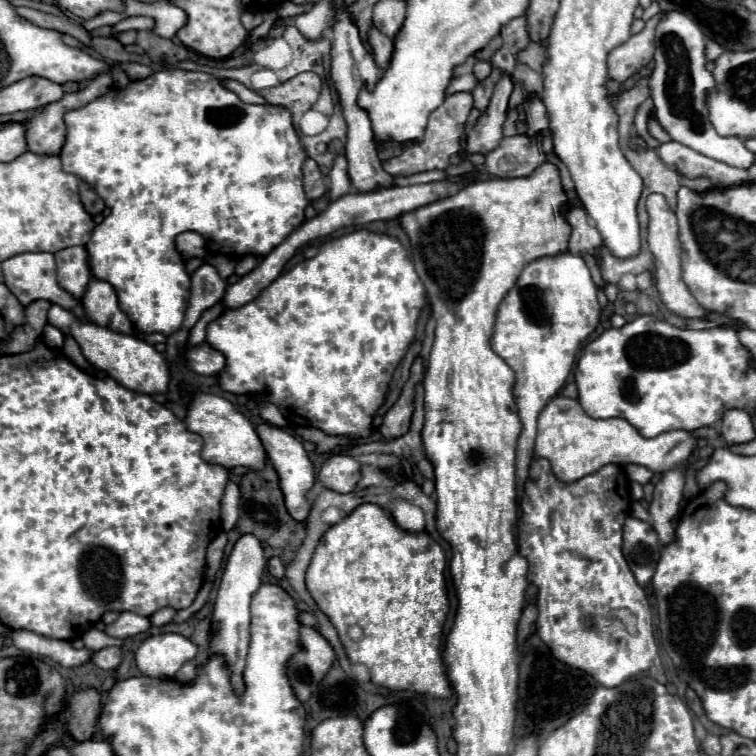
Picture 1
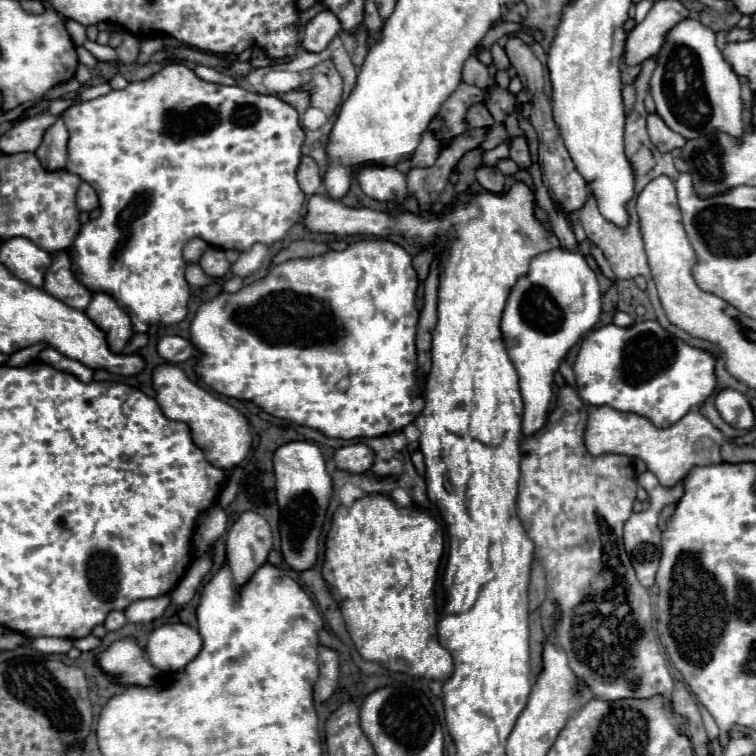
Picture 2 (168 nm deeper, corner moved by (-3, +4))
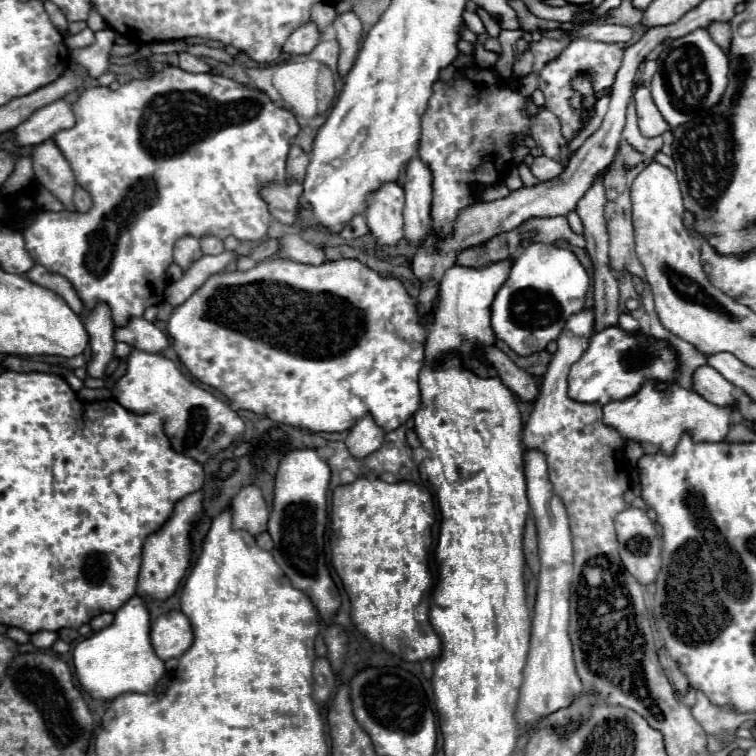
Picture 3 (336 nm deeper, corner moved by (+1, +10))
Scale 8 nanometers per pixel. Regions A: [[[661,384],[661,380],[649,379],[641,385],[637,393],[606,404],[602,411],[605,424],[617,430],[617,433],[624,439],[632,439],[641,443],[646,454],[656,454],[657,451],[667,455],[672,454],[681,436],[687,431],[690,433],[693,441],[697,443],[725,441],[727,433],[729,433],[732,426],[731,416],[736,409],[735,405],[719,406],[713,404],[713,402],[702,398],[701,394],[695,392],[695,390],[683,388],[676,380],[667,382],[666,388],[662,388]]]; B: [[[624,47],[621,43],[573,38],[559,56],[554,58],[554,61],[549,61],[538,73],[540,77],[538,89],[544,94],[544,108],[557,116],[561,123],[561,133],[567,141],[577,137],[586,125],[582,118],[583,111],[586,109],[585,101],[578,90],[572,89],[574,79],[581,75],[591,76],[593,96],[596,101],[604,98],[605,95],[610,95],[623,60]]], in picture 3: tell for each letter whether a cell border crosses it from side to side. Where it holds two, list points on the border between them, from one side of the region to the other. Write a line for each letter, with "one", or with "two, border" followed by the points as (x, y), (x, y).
A: one
B: one

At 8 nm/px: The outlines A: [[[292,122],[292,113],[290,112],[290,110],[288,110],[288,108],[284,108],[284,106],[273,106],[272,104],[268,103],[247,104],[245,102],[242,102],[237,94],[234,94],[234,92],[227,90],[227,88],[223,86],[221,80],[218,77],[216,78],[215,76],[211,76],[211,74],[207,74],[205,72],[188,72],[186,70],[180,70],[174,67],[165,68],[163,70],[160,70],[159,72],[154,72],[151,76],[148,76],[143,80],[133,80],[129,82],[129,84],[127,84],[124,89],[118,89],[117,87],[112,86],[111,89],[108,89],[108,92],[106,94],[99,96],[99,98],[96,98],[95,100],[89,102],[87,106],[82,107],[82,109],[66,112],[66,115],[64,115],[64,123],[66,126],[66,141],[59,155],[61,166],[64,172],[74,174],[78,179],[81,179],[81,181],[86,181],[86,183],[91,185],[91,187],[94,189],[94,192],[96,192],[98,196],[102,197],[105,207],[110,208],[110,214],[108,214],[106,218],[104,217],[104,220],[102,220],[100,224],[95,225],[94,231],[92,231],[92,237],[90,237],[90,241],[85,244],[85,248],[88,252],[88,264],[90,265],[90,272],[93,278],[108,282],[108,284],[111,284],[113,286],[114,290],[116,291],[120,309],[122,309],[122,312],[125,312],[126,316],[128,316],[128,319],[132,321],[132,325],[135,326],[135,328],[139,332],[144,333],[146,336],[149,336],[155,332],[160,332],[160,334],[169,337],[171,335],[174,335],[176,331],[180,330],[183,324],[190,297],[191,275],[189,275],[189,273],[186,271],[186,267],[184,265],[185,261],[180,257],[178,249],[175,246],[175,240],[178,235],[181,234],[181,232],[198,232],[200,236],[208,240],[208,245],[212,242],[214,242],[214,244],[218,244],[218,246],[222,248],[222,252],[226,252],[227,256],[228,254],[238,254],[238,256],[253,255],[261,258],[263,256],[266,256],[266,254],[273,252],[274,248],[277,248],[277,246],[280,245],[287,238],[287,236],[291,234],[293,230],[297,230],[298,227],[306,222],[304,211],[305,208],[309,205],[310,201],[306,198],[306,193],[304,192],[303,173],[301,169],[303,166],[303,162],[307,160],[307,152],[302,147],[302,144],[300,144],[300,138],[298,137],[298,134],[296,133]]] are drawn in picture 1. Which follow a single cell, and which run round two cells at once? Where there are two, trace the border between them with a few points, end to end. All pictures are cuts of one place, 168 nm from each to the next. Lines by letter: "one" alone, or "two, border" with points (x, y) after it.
A: one

